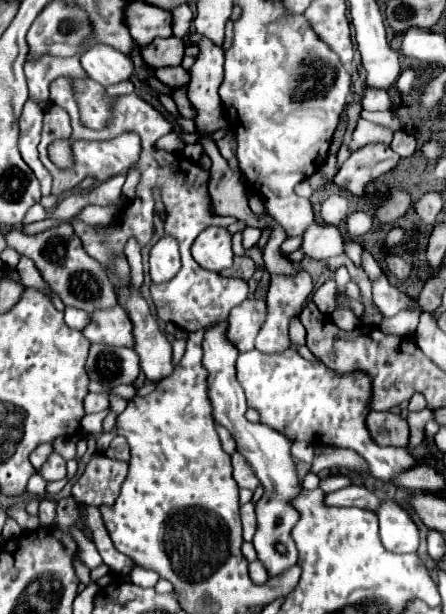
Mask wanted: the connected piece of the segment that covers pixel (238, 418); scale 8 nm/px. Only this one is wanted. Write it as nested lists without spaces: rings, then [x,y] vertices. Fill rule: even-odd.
[[[216,323],[212,329],[206,331],[202,349],[204,349],[202,365],[206,365],[206,371],[210,375],[208,377],[208,399],[214,409],[214,419],[232,433],[232,437],[238,445],[238,451],[246,457],[246,461],[252,465],[256,477],[266,487],[266,493],[262,495],[262,499],[258,501],[258,507],[256,507],[258,529],[256,529],[252,543],[258,551],[258,559],[266,565],[266,569],[270,569],[270,577],[280,575],[284,569],[296,565],[296,559],[298,559],[296,545],[290,537],[290,529],[298,521],[298,511],[292,509],[290,497],[294,497],[294,493],[300,493],[302,485],[296,479],[296,467],[294,467],[294,461],[290,455],[292,443],[286,441],[286,437],[282,437],[278,431],[274,431],[266,425],[250,423],[244,417],[246,397],[244,397],[240,383],[236,381],[236,369],[234,369],[238,349],[234,349],[234,345],[230,345],[230,341],[226,341],[226,323]]]

